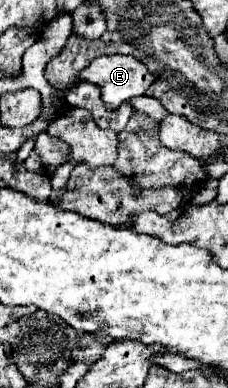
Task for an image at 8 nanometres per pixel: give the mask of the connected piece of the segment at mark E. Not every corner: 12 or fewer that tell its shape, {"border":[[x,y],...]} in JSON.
{"border":[[99,56],[81,80],[105,108],[145,94],[155,76],[133,56]]}

